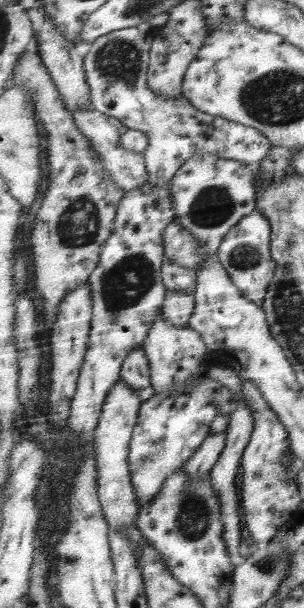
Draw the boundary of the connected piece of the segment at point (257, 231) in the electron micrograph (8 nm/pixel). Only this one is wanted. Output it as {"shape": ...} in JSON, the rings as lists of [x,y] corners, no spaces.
{"shape":[[[260,210],[245,217],[239,225],[229,231],[220,248],[220,259],[232,275],[237,286],[244,290],[247,298],[264,306],[278,269],[272,253],[272,223]]]}

